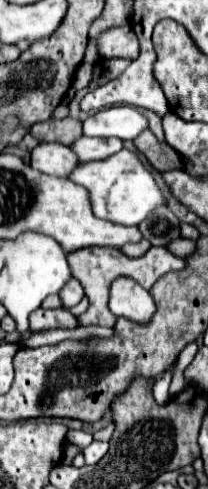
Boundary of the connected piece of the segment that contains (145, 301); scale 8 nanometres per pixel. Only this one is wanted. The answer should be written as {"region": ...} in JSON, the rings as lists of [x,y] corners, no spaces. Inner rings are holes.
{"region":[[[118,277],[110,285],[108,309],[118,317],[148,323],[150,315],[154,315],[154,299],[134,279]]]}

